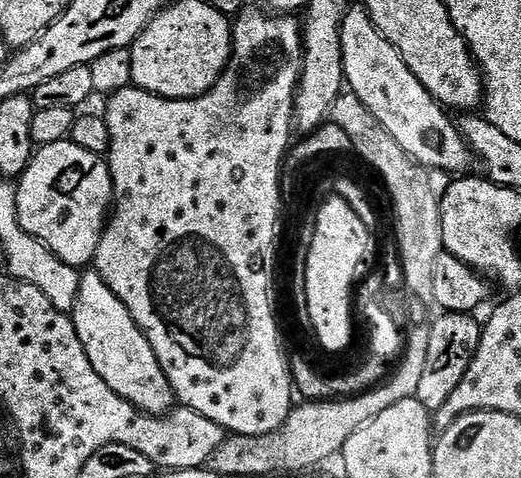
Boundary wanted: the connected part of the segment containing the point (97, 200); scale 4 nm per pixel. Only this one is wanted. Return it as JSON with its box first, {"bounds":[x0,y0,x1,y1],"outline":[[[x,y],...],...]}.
{"bounds":[16,138,115,269],"outline":[[[69,138],[40,147],[19,177],[16,192],[17,218],[23,229],[33,234],[33,238],[41,241],[58,260],[74,268],[86,269],[94,261],[115,199],[111,168],[103,156],[81,150],[81,146]]]}

